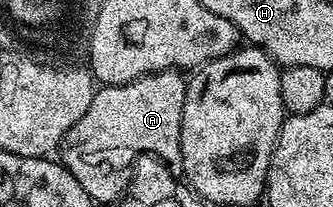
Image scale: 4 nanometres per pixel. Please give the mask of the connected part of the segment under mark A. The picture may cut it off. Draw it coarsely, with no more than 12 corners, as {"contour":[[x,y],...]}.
{"contour":[[151,72],[96,91],[61,163],[87,184],[83,152],[155,148],[182,173],[187,80]]}

